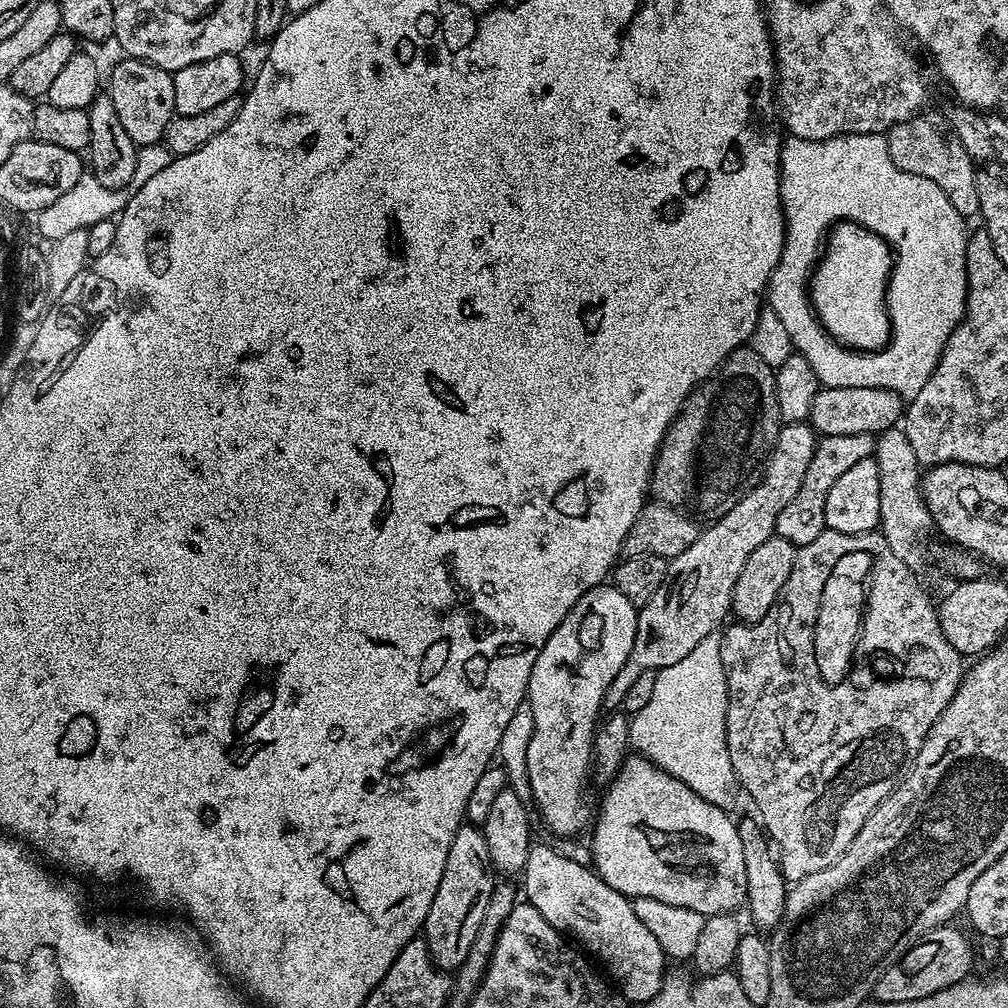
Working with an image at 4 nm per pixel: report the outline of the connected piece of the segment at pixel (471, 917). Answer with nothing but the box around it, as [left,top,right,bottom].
[422,822,497,974]

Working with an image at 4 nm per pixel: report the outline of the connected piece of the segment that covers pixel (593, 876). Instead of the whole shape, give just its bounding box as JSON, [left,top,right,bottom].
[522,842,664,1006]

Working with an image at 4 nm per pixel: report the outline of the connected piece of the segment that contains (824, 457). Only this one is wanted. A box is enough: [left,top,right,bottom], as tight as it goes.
[775,432,877,548]

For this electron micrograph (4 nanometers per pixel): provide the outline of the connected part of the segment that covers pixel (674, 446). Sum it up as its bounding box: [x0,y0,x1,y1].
[650,346,782,518]

